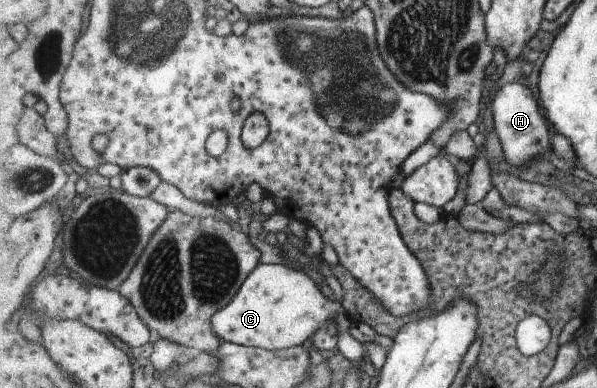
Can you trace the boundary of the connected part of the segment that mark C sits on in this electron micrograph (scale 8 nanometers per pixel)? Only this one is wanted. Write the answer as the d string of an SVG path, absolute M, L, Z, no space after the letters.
M260 264L244 282L237 296L213 315L212 323L223 341L270 351L287 350L307 342L323 324L333 320L338 331L338 350L349 361L361 362L365 356L362 342L349 332L352 320L344 304L331 300L302 270L285 264Z

